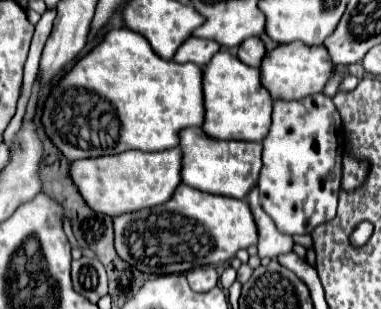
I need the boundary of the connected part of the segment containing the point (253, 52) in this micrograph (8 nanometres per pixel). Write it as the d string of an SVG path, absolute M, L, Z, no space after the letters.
M247 38L247 40L239 46L239 52L237 52L237 58L239 58L243 64L253 66L253 68L259 68L263 56L265 56L265 46L263 46L261 38Z

